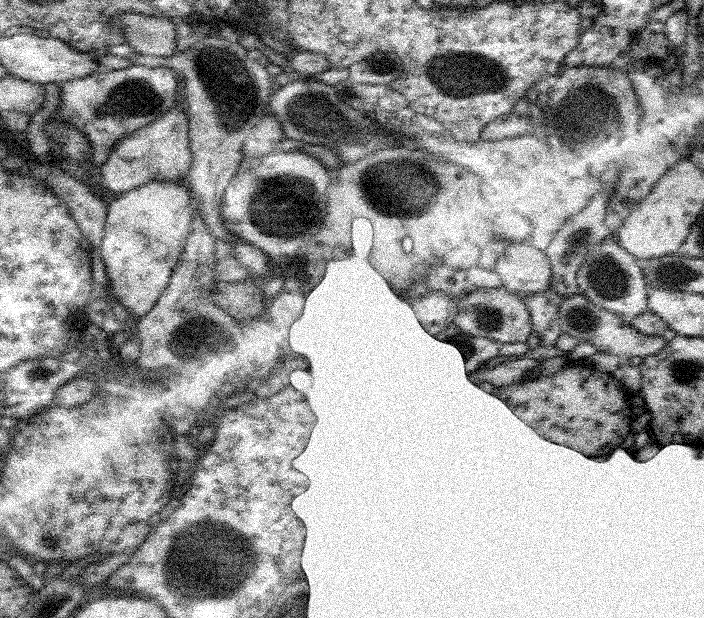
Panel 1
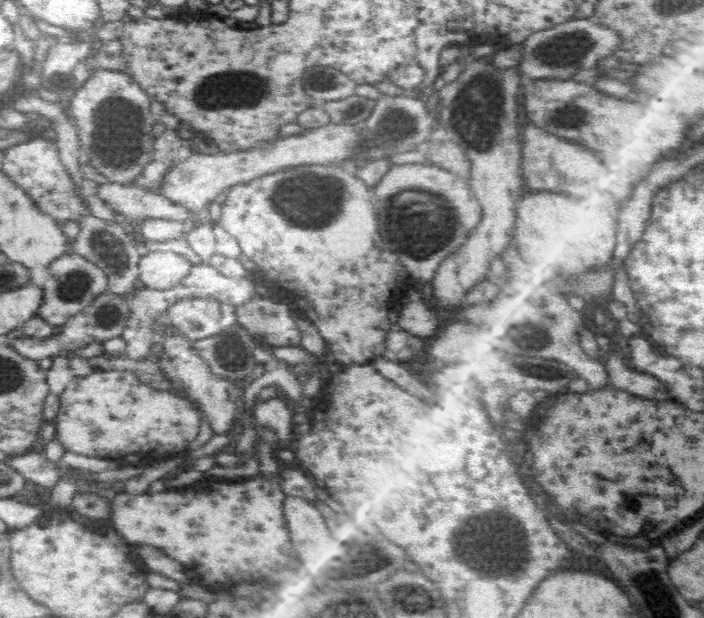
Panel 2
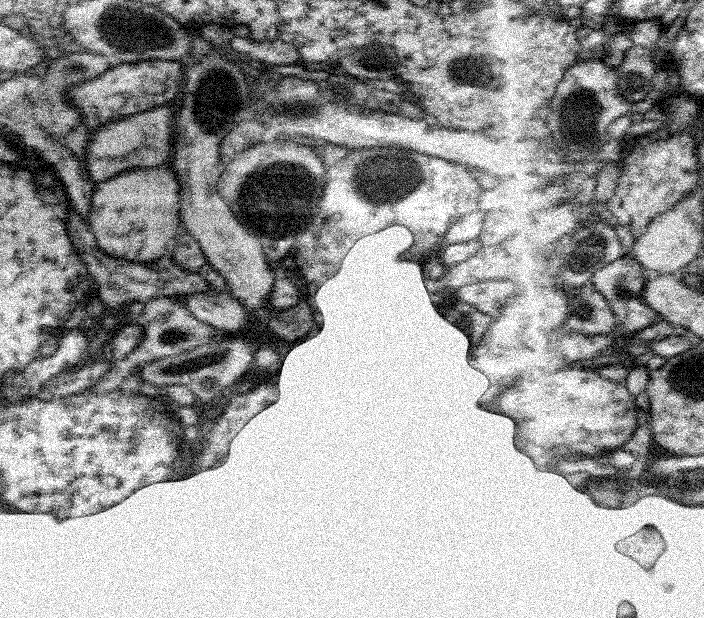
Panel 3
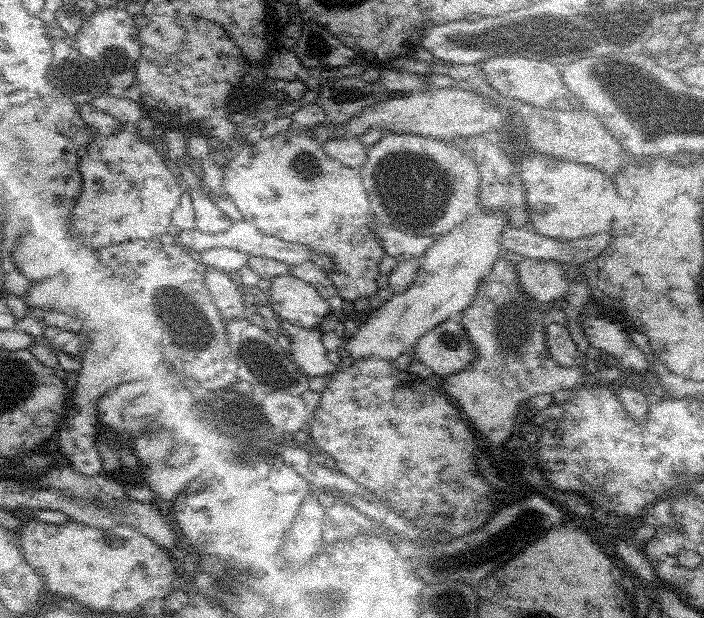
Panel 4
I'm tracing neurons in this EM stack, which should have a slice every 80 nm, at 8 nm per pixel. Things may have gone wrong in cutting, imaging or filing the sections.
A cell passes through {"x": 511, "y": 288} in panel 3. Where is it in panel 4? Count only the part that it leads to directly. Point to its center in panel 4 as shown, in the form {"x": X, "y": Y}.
{"x": 221, "y": 287}

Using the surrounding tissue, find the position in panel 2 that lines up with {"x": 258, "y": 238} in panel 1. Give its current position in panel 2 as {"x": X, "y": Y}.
{"x": 448, "y": 254}

